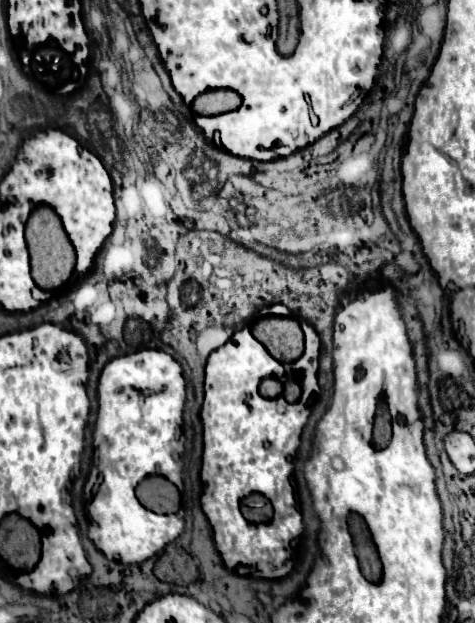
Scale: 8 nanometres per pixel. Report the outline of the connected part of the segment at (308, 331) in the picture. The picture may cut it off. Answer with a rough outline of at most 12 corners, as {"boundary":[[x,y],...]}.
{"boundary":[[299,318],[304,333],[305,352],[317,356],[318,377],[319,355],[321,349],[319,335],[313,326]]}

